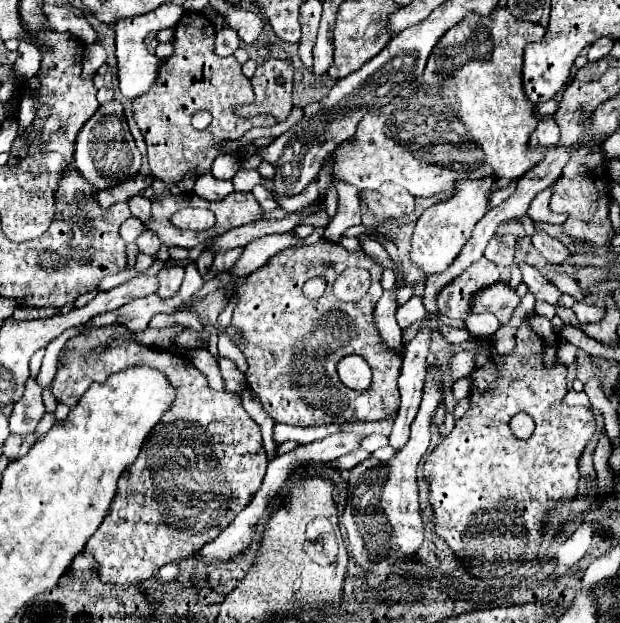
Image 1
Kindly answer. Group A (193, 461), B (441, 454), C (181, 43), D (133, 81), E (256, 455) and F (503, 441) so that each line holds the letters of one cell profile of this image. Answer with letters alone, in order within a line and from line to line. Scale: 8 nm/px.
A E
B F
C
D

